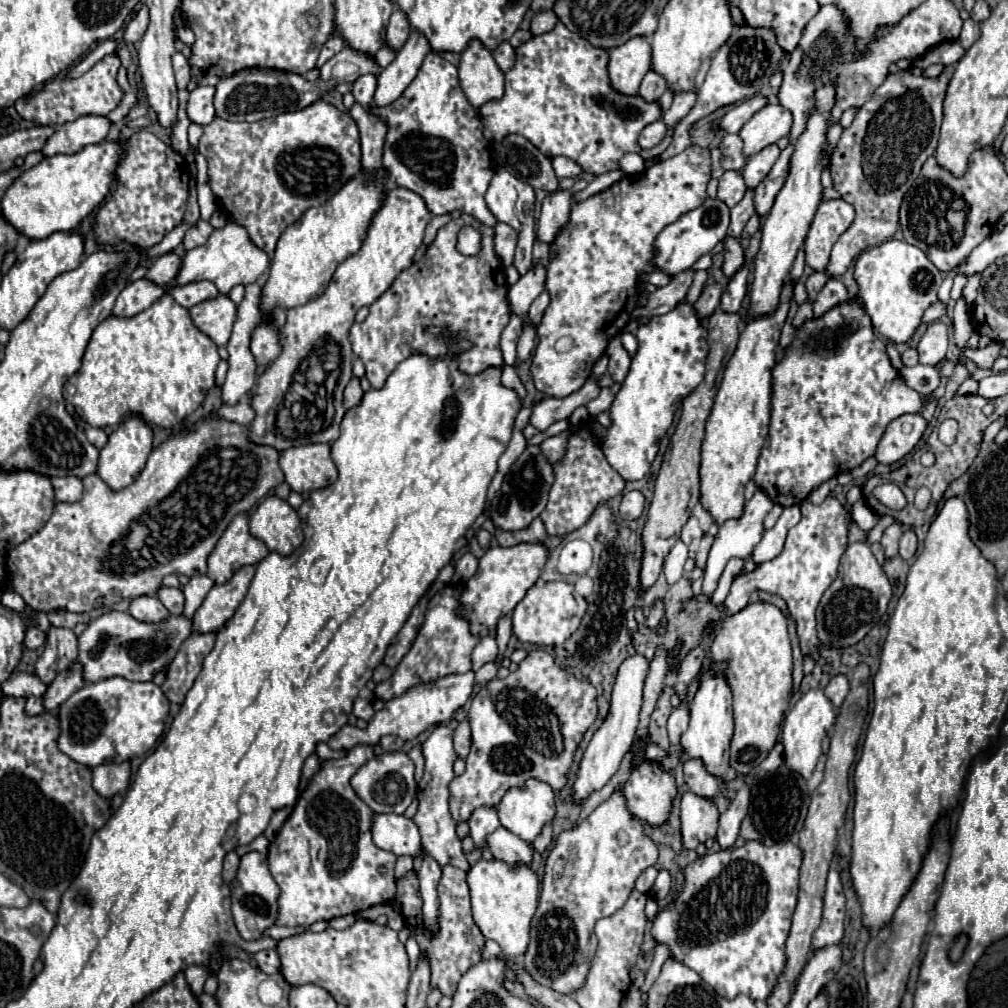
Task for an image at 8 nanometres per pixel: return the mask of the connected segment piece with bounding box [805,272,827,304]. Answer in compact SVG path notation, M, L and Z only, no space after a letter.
M813 272L813 274L807 278L805 290L807 290L807 294L809 294L809 302L811 302L811 304L815 302L817 294L819 294L819 290L825 286L825 282L827 282L827 276L825 276L823 272Z

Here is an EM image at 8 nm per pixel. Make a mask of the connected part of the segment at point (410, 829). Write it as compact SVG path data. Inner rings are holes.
M375 814L373 818L373 842L395 856L419 858L423 854L421 834L413 820L395 814Z

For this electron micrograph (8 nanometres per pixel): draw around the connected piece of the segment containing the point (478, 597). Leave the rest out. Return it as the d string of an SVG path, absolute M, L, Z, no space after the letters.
M519 544L513 548L489 548L479 560L477 574L465 584L459 598L459 616L469 622L469 626L477 626L475 636L479 644L473 650L473 670L479 670L487 662L495 662L499 648L495 640L497 622L511 614L519 600L527 594L527 590L537 582L541 568L545 566L547 550L543 544Z

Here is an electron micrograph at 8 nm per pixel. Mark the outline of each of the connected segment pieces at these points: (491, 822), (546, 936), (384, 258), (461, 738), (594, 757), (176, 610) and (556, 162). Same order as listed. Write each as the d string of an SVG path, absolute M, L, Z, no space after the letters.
M487 808L475 810L475 814L471 814L471 818L469 818L471 838L475 842L475 848L485 850L487 848L487 836L493 834L499 826L501 824L497 818L497 810L487 810Z
M623 786L617 788L603 804L599 804L593 810L593 814L585 818L575 830L565 830L557 838L555 848L549 852L545 864L543 892L539 898L535 918L531 922L531 944L527 948L527 954L523 956L523 964L527 966L529 974L539 984L549 986L563 994L575 992L579 986L583 986L587 970L591 966L591 954L595 954L597 946L593 932L595 922L603 916L615 914L615 910L623 906L623 902L629 898L633 890L637 876L645 868L655 866L657 856L659 856L657 844L643 832L641 822L627 808Z
M403 188L387 190L385 202L367 230L361 250L339 264L327 290L319 298L297 308L287 308L287 322L279 328L281 354L257 378L253 390L251 408L255 410L255 418L247 426L251 442L283 452L291 446L315 442L331 444L339 438L339 426L347 414L343 392L353 378L353 352L347 336L355 312L361 306L371 306L393 284L397 274L413 262L413 254L423 242L429 220L431 214L415 192Z
M467 720L459 722L459 726L455 728L453 742L455 742L455 752L465 760L465 756L469 754L469 748L471 748L471 730L469 730L469 722Z
M633 654L619 666L619 672L617 672L617 678L613 684L609 714L607 714L605 722L601 724L601 728L593 734L593 738L583 754L581 766L579 766L579 776L573 786L577 800L587 798L593 790L601 790L611 780L611 776L619 770L623 756L629 752L629 748L635 740L639 712L643 706L643 686L645 686L647 674L649 674L649 660L643 654Z
M159 588L157 598L163 602L163 606L173 614L173 616L181 616L183 614L183 592L179 588Z
M555 156L553 158L553 170L559 178L563 176L571 176L571 178L577 178L581 174L579 166L575 162L571 162L569 158L563 158L563 156Z

